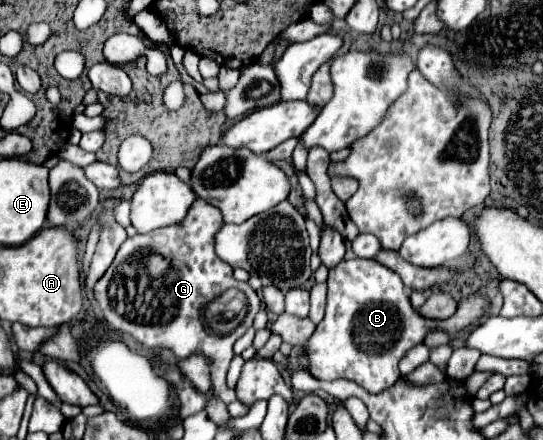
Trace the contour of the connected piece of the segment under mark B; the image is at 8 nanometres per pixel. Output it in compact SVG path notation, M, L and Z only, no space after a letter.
M359 234L353 240L353 252L361 258L345 260L329 270L325 318L303 346L307 350L309 372L317 380L331 382L337 378L347 378L373 394L395 384L399 378L399 360L409 348L423 342L431 326L455 332L469 326L487 308L487 300L475 294L461 300L457 312L449 320L431 322L419 316L419 312L411 308L399 274L375 260L363 260L373 258L379 248L381 244L373 234Z

